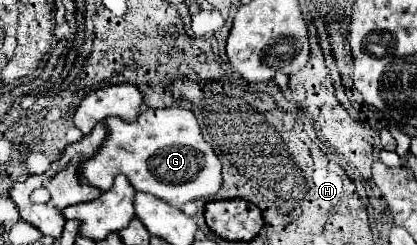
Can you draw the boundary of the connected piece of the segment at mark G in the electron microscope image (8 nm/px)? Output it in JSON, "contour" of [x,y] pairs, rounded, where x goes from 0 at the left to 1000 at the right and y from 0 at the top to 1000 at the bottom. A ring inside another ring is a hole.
{"contour":[[[436,437],[350,445],[321,502],[302,502],[283,478],[259,478],[254,510],[259,559],[249,592],[192,682],[206,739],[240,780],[259,780],[273,755],[273,722],[288,706],[312,731],[326,780],[384,804],[417,845],[436,845],[465,812],[499,812],[528,780],[528,649],[489,576],[460,453]]]}

